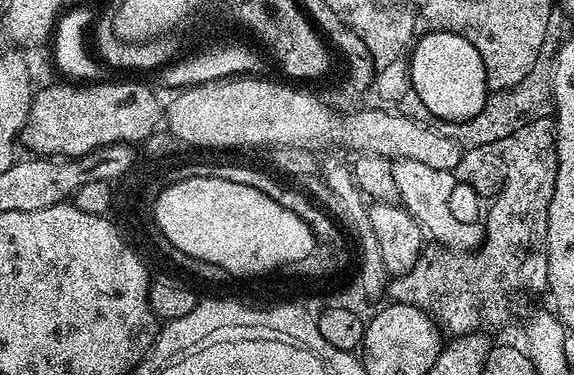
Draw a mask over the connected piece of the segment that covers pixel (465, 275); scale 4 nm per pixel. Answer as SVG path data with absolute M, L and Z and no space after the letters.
M548 117L494 145L467 148L455 174L469 179L478 194L496 195L488 211L486 238L475 253L424 249L412 271L389 282L387 298L422 309L452 337L502 326L515 291L548 291L548 210L557 173L556 129Z

